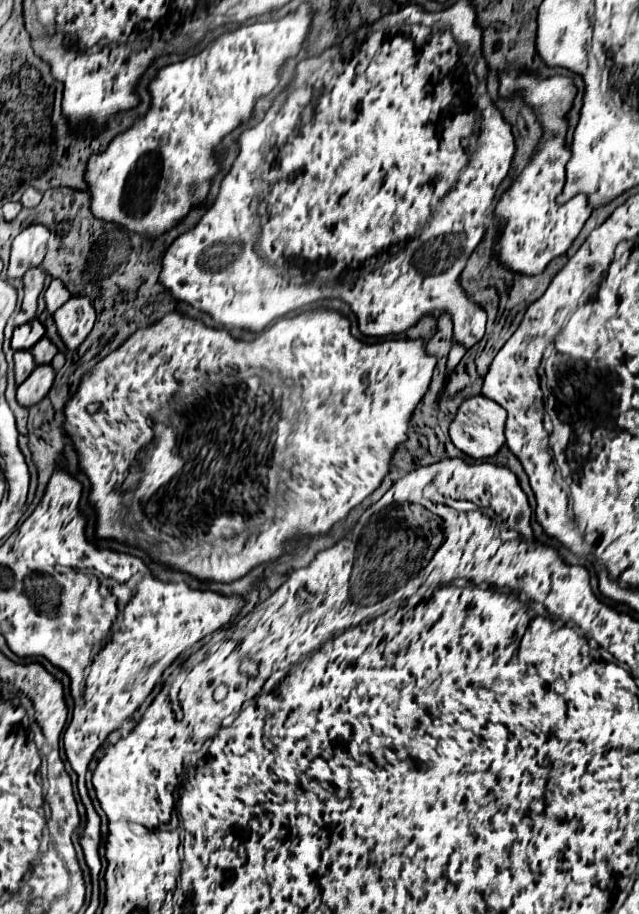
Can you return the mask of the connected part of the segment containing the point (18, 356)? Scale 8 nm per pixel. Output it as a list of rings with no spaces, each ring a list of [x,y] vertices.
[[[17,351],[15,353],[15,381],[17,381],[17,385],[23,383],[31,375],[35,365],[37,363],[35,363],[31,351]]]

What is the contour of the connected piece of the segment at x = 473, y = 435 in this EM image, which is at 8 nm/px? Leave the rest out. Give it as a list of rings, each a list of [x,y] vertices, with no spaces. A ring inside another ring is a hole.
[[[475,395],[465,399],[457,409],[457,415],[449,427],[449,437],[453,445],[461,449],[467,457],[487,459],[487,457],[493,457],[499,451],[499,447],[505,443],[505,435],[503,435],[505,419],[507,419],[507,413],[501,405],[497,405],[491,399],[485,399],[483,395]]]

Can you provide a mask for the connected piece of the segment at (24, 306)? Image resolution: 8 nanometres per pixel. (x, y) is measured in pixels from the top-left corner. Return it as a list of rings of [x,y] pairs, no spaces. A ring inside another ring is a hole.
[[[33,267],[23,275],[23,303],[21,303],[21,311],[15,317],[17,325],[29,323],[35,317],[37,299],[39,299],[39,293],[43,291],[45,277],[47,273],[41,267]]]

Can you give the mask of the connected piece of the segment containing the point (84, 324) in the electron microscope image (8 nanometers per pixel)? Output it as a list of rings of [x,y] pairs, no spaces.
[[[71,297],[63,307],[53,315],[57,331],[67,345],[67,349],[77,349],[95,323],[95,309],[89,297]]]

